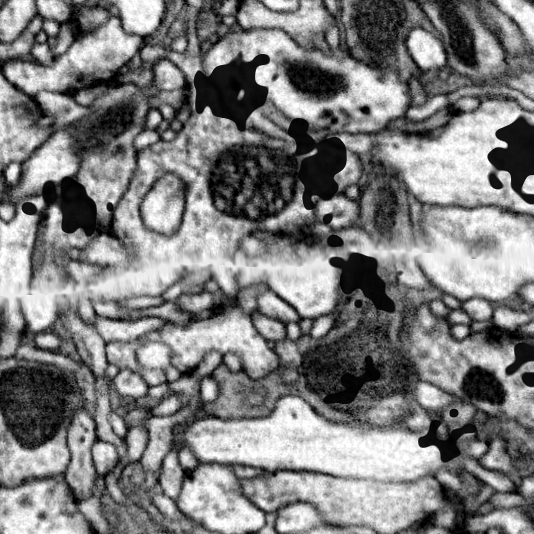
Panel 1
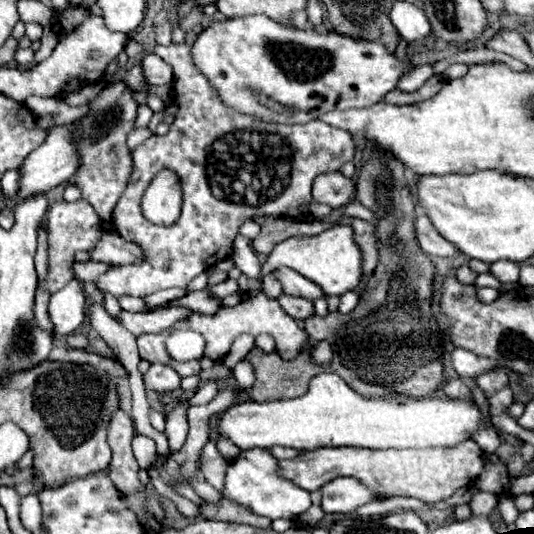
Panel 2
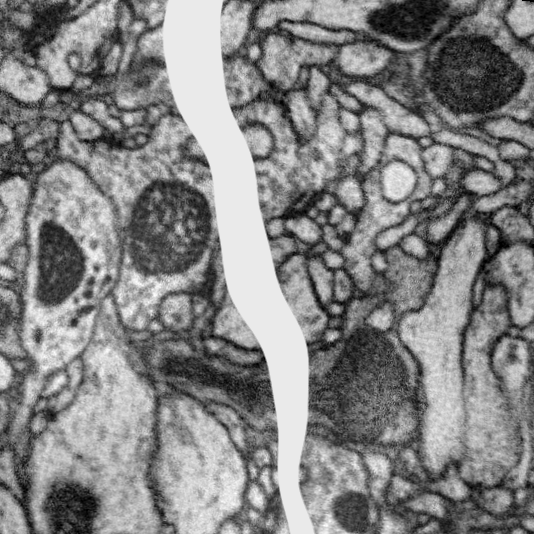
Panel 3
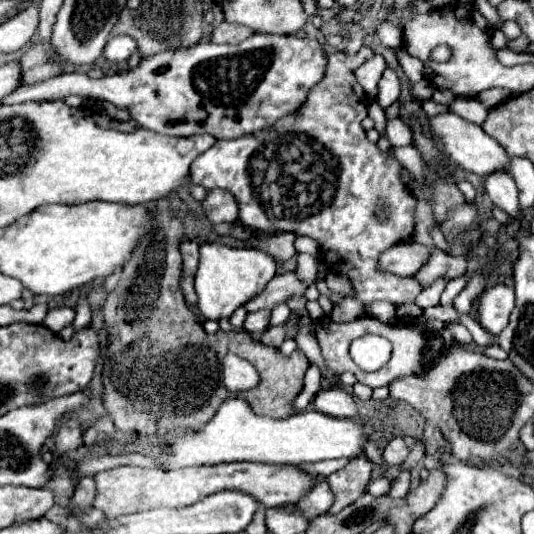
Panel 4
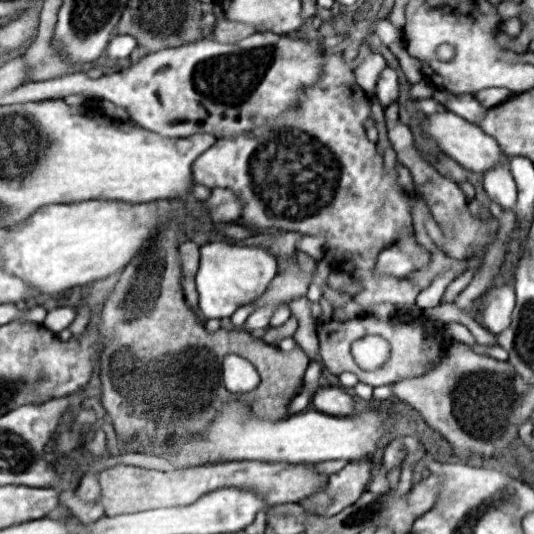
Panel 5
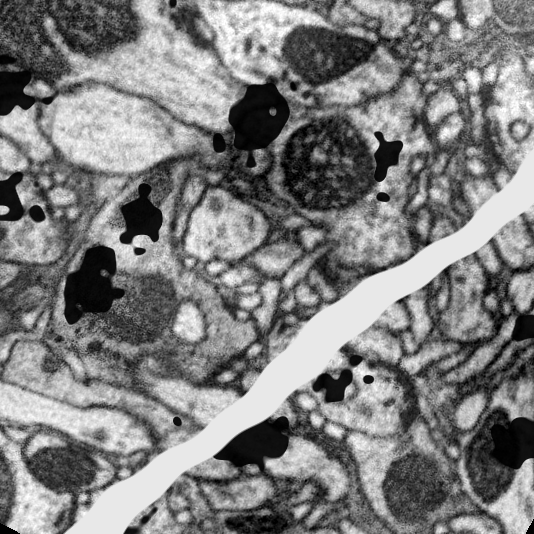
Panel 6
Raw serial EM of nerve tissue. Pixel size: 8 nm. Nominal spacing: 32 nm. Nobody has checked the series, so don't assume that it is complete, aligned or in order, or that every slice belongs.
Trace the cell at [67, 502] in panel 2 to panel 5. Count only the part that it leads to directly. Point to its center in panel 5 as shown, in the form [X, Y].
[475, 533]

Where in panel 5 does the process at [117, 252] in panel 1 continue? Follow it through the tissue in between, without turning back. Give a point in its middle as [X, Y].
[394, 262]

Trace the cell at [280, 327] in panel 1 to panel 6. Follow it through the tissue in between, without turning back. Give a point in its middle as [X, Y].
[235, 276]

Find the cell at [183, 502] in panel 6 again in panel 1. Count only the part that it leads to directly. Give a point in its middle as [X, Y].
[212, 496]

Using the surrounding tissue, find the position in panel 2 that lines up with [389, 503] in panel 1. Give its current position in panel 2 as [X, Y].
[433, 472]

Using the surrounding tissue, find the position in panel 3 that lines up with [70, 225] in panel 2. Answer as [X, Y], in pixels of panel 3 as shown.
[280, 54]

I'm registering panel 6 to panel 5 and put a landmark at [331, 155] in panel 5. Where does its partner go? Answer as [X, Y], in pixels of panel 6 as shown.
[369, 167]

